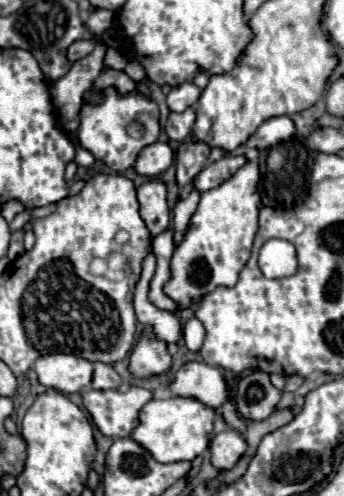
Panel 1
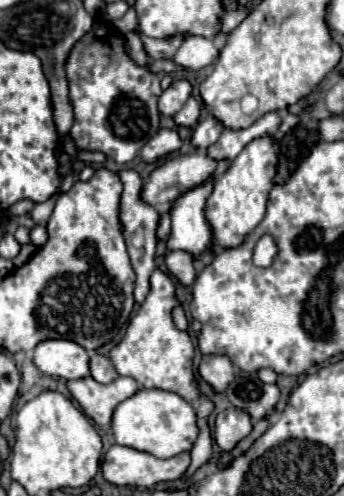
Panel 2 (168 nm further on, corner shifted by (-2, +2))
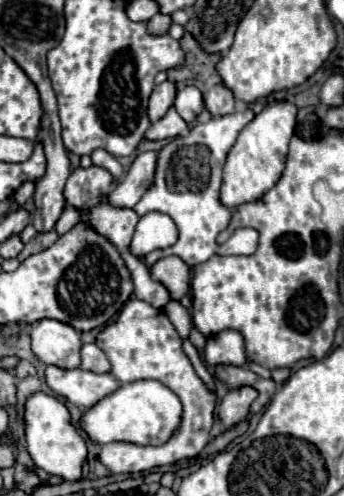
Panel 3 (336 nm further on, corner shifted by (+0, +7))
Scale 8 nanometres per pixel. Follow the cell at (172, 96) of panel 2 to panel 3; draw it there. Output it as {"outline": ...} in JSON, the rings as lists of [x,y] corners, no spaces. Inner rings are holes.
{"outline":[[[164,81],[154,87],[150,95],[150,105],[148,105],[148,117],[152,123],[156,123],[164,113],[174,105],[176,99],[176,85],[170,81]]]}

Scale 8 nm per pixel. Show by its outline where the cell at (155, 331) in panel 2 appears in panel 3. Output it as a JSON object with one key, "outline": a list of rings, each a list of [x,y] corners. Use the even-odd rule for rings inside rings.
{"outline":[[[130,299],[120,309],[118,319],[106,325],[98,337],[96,345],[106,353],[108,361],[112,363],[112,375],[120,383],[140,381],[140,379],[156,379],[170,387],[182,401],[182,419],[172,433],[172,437],[158,447],[152,445],[136,445],[136,443],[106,443],[100,449],[100,461],[112,473],[140,473],[154,469],[158,465],[172,465],[180,459],[198,457],[198,453],[210,441],[210,429],[214,423],[214,407],[216,407],[216,393],[206,387],[206,383],[196,375],[190,359],[182,351],[182,339],[176,333],[174,325],[168,321],[162,309],[156,309],[140,299]]]}

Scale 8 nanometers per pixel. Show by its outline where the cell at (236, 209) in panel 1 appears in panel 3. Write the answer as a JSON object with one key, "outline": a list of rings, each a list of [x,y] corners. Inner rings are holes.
{"outline":[[[276,99],[268,103],[240,133],[236,145],[230,149],[226,165],[224,165],[224,183],[220,189],[220,199],[228,207],[242,205],[244,201],[256,201],[262,197],[276,181],[280,179],[286,155],[288,155],[288,141],[296,127],[296,113],[298,107],[286,99]]]}

